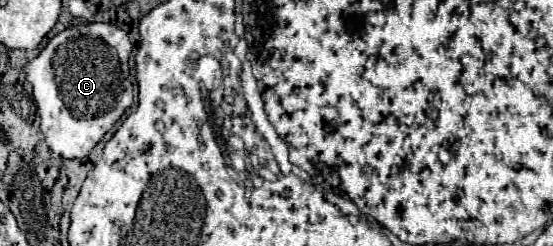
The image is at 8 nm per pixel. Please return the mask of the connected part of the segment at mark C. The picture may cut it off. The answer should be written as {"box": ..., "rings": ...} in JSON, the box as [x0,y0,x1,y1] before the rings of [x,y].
{"box":[25,23,133,159],"rings":[[[111,23],[73,25],[57,33],[25,67],[41,115],[41,133],[49,149],[63,159],[83,159],[133,103],[129,81],[131,41]]]}

